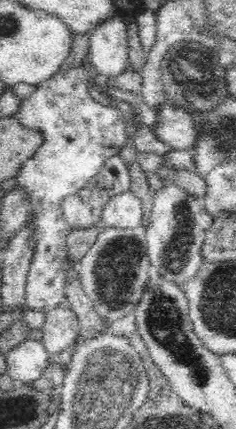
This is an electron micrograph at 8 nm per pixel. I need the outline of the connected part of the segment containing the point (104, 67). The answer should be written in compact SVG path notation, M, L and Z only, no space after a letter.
M110 18L91 33L89 60L98 74L118 78L131 70L130 46L126 34L124 22L117 18Z

